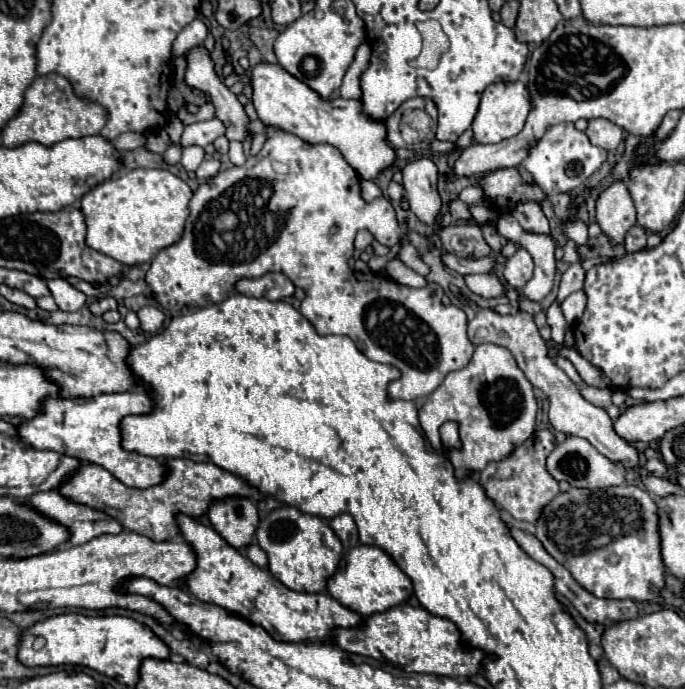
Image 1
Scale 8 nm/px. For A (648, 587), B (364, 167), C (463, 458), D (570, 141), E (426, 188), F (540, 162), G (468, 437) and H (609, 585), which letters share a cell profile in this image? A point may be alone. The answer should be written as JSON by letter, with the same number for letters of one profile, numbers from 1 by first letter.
{"A":1,"B":2,"C":3,"D":4,"E":5,"F":4,"G":3,"H":1}

